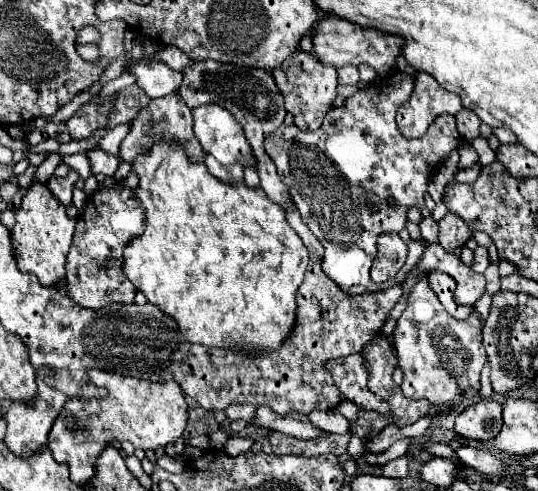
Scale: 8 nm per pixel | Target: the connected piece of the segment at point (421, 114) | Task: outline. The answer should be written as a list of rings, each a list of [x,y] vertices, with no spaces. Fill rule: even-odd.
[[[419,71],[415,77],[415,91],[407,103],[397,111],[397,127],[405,137],[423,137],[435,117],[449,113],[457,115],[463,111],[459,95],[443,91],[431,75]]]

